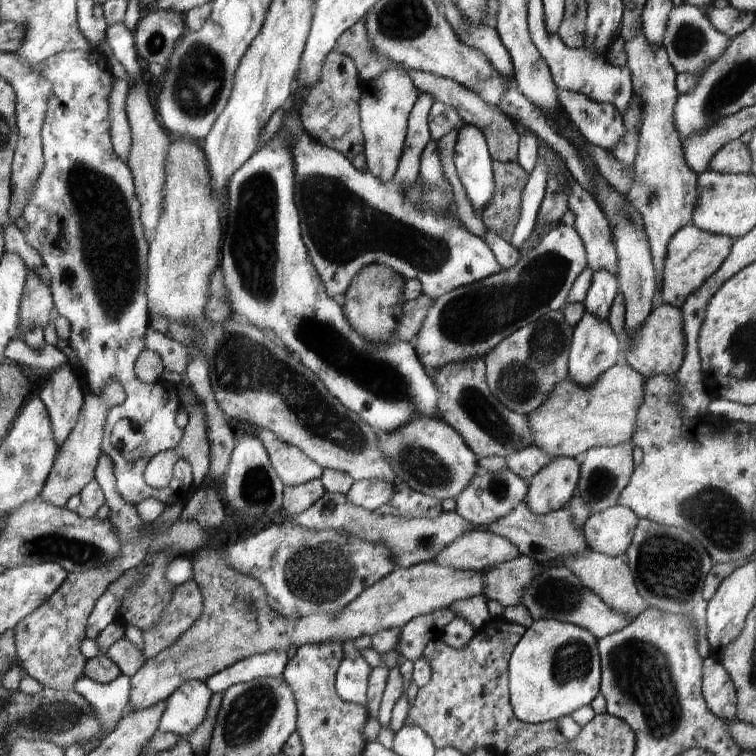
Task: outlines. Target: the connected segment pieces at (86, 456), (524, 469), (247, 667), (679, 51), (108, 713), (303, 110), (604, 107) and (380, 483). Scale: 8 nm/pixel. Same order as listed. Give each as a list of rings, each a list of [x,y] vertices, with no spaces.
[[[114,380],[106,386],[104,396],[96,396],[93,392],[85,398],[85,407],[81,412],[81,420],[74,432],[64,446],[61,447],[59,457],[54,467],[52,477],[46,484],[45,491],[41,494],[42,500],[66,508],[70,500],[76,495],[80,495],[84,488],[96,479],[98,464],[104,454],[104,436],[106,436],[106,424],[112,408],[120,406],[126,402],[126,388],[122,382]]]
[[[530,445],[523,450],[512,452],[505,458],[509,469],[522,479],[530,479],[544,466],[548,466],[556,456],[548,456],[536,445]]]
[[[280,650],[280,652],[268,652],[268,654],[255,654],[246,660],[240,660],[232,668],[207,680],[208,686],[218,693],[226,692],[234,684],[248,682],[253,678],[270,676],[270,678],[282,679],[283,671],[289,662],[286,654],[284,650]]]
[[[680,4],[680,6],[674,6],[670,10],[669,20],[666,22],[666,33],[662,42],[672,68],[679,75],[680,73],[696,74],[696,72],[702,72],[722,54],[731,39],[718,32],[698,7]]]
[[[124,673],[110,684],[102,684],[85,675],[78,680],[75,689],[94,706],[95,714],[104,720],[109,735],[122,722],[130,706],[132,683],[132,678]]]
[[[331,50],[324,60],[322,76],[316,86],[312,86],[308,92],[302,92],[302,98],[298,100],[298,116],[303,127],[309,132],[313,141],[317,141],[336,152],[341,152],[351,161],[354,156],[364,152],[364,136],[361,131],[360,114],[360,80],[355,62],[346,56]]]
[[[558,88],[558,100],[563,111],[578,132],[603,149],[614,149],[626,136],[622,116],[612,104],[593,104],[584,94]]]
[[[359,480],[354,481],[350,490],[346,492],[346,498],[350,504],[374,511],[382,507],[394,496],[394,485],[384,480]]]

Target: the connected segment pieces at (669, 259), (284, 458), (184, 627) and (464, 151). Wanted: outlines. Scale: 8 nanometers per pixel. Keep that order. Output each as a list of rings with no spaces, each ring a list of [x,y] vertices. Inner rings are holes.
[[[693,223],[682,227],[668,242],[668,254],[664,260],[662,290],[659,294],[660,301],[676,308],[682,308],[686,304],[688,296],[698,292],[710,276],[717,274],[722,263],[728,258],[734,241],[730,236],[724,234],[704,232],[702,228],[696,228]]]
[[[238,418],[230,420],[230,423],[236,439],[242,436],[257,436],[264,444],[270,463],[284,486],[309,483],[311,480],[319,479],[325,471],[298,446],[286,443],[270,429],[254,426],[250,420],[240,422]]]
[[[195,578],[178,585],[156,628],[142,632],[146,659],[172,648],[192,626],[196,626],[204,610],[204,594]]]
[[[464,124],[454,146],[458,178],[475,212],[482,212],[494,197],[493,157],[481,129]]]

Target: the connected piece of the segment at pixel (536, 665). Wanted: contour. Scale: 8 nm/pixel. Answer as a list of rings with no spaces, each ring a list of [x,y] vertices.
[[[535,620],[526,629],[526,640],[518,644],[514,660],[509,660],[509,692],[514,692],[513,712],[526,723],[543,723],[571,716],[590,704],[601,692],[600,642],[585,628],[559,620]]]

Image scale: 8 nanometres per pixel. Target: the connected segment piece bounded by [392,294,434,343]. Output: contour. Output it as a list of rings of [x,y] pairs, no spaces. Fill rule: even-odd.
[[[424,294],[418,295],[414,300],[405,301],[402,306],[400,324],[394,330],[392,341],[413,342],[414,336],[418,334],[432,304],[434,304],[434,299],[424,296]]]

